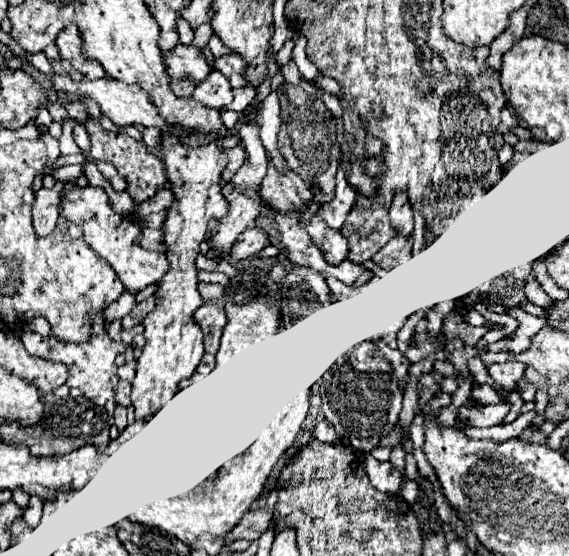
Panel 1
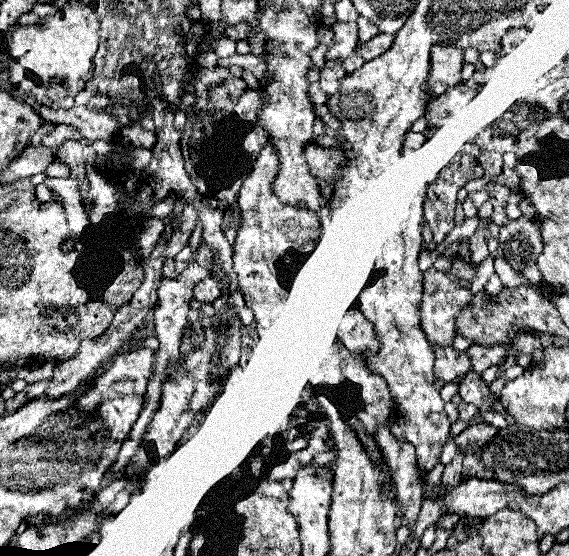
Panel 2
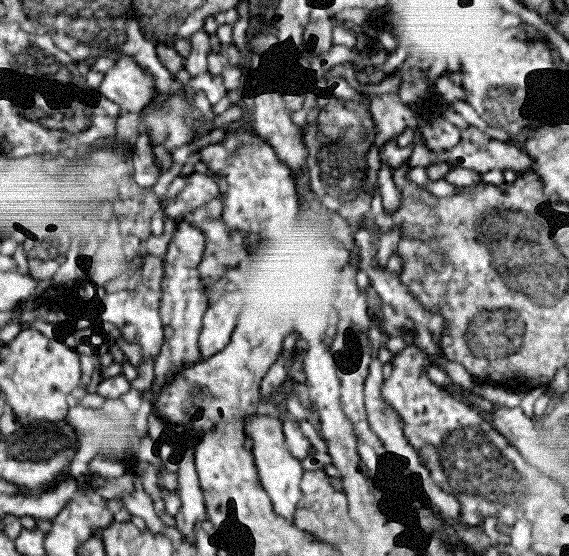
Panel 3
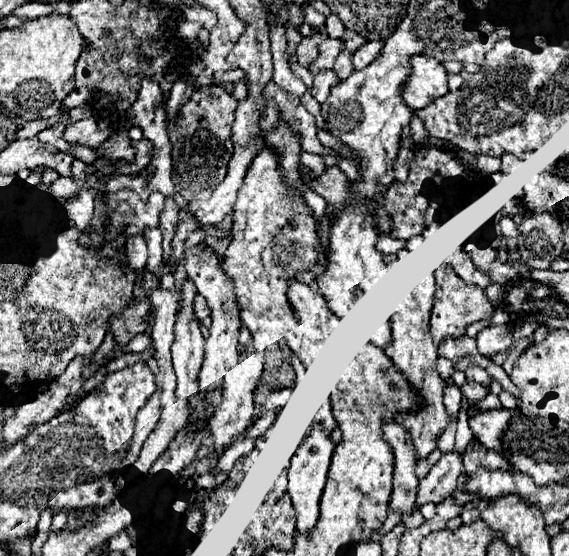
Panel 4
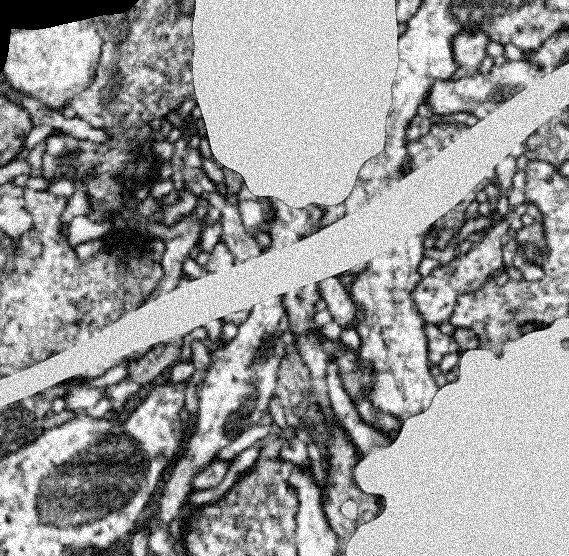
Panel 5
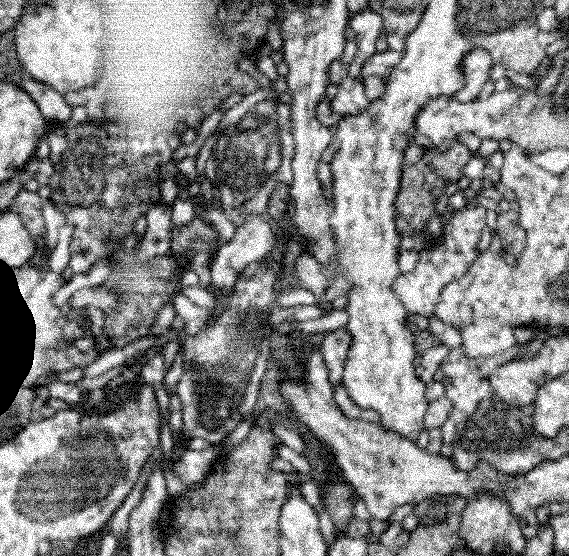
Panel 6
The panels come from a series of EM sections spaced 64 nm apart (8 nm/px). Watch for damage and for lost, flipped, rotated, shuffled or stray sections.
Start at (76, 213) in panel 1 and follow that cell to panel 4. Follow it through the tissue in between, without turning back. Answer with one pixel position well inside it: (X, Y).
(456, 305)

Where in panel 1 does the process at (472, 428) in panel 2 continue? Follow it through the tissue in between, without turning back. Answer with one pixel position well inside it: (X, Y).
(123, 391)

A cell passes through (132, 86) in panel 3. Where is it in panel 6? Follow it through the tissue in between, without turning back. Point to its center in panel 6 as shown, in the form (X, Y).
(479, 62)

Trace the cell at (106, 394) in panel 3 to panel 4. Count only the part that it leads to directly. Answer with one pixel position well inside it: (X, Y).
(474, 392)

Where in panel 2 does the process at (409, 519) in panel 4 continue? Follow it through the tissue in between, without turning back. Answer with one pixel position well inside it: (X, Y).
(403, 534)

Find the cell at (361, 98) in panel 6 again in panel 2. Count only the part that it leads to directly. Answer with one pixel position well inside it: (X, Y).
(330, 78)

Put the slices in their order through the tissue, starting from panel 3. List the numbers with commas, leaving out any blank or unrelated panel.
3, 4, 2, 5, 6, 1

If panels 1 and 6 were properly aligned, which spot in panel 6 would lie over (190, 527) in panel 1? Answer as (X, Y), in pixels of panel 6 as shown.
(402, 489)

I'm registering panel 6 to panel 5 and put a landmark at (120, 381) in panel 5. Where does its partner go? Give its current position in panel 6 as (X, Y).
(103, 375)

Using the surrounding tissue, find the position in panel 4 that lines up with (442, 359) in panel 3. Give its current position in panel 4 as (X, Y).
(100, 357)

